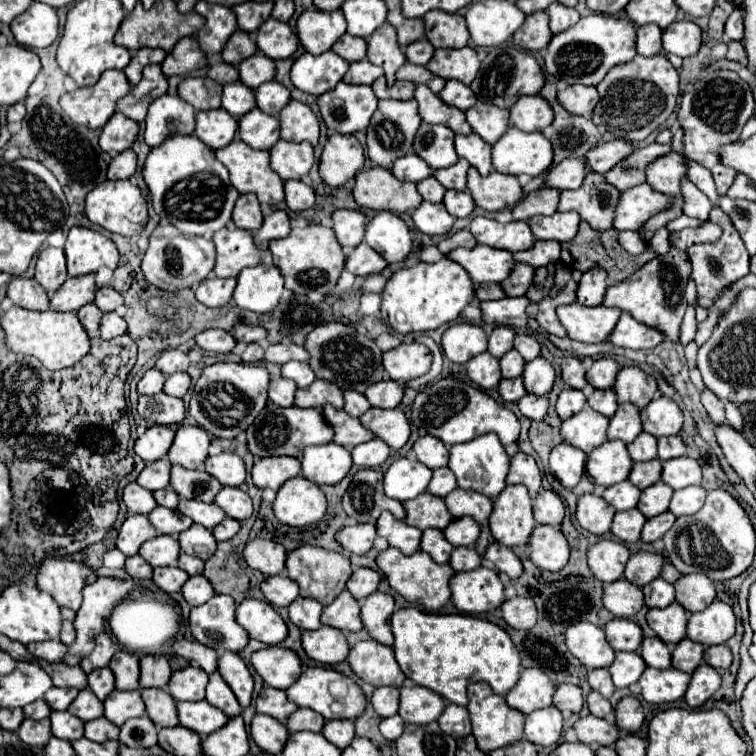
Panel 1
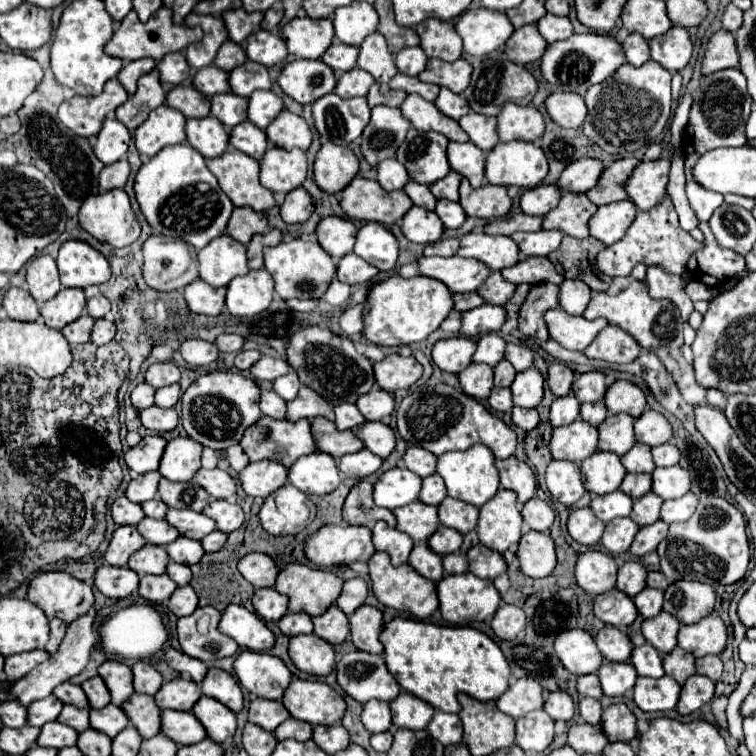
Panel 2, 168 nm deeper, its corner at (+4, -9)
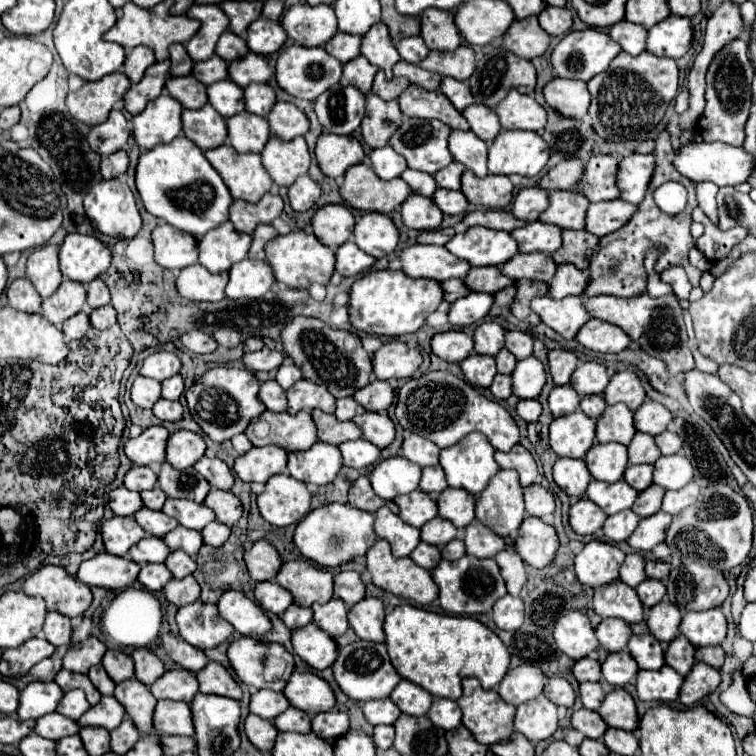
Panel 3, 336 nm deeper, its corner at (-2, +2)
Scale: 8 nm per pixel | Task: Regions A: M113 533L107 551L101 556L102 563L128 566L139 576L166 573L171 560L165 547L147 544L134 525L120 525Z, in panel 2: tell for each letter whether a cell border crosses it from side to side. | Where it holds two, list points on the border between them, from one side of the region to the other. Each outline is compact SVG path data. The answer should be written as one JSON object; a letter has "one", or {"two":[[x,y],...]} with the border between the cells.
{"A":{"two":[[146,543],[129,557],[127,565]]}}

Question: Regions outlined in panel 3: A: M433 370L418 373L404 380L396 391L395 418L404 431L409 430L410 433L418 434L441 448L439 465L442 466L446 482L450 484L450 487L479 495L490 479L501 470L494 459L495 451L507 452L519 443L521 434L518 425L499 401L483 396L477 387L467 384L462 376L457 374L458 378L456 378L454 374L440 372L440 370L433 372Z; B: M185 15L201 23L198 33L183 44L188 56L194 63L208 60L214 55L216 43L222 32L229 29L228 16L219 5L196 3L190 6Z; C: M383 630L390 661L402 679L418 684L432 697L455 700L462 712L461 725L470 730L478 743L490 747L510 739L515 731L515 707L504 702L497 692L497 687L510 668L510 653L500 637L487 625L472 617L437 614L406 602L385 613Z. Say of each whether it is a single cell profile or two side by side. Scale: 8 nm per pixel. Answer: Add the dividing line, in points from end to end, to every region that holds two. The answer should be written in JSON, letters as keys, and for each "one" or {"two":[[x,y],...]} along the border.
{"A":{"two":[[441,449],[452,445],[466,434],[478,432],[486,438],[486,441],[494,451]]},"B":"one","C":{"two":[[496,689],[484,688],[475,677],[466,676],[460,682],[462,693],[457,700]]}}

